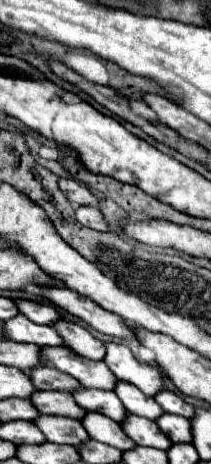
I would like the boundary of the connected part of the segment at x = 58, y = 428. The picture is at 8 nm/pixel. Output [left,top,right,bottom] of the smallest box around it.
[35,415,89,447]

